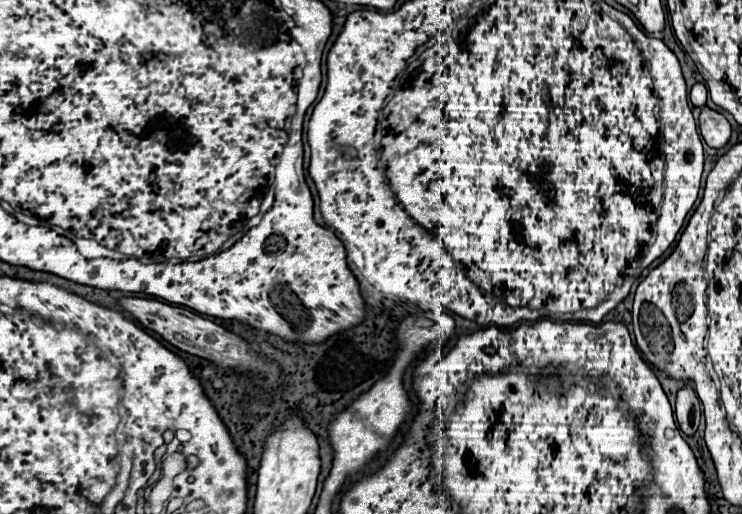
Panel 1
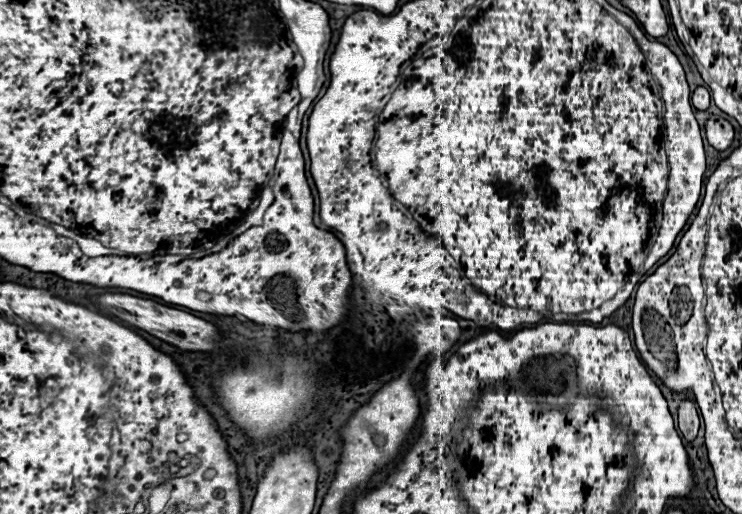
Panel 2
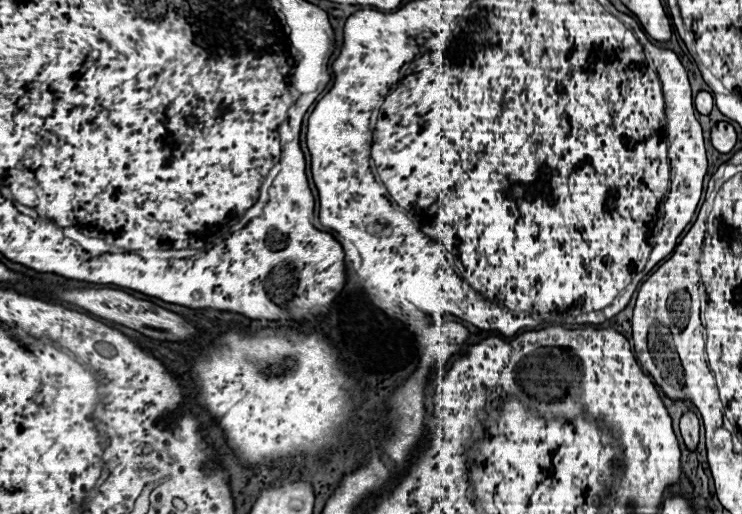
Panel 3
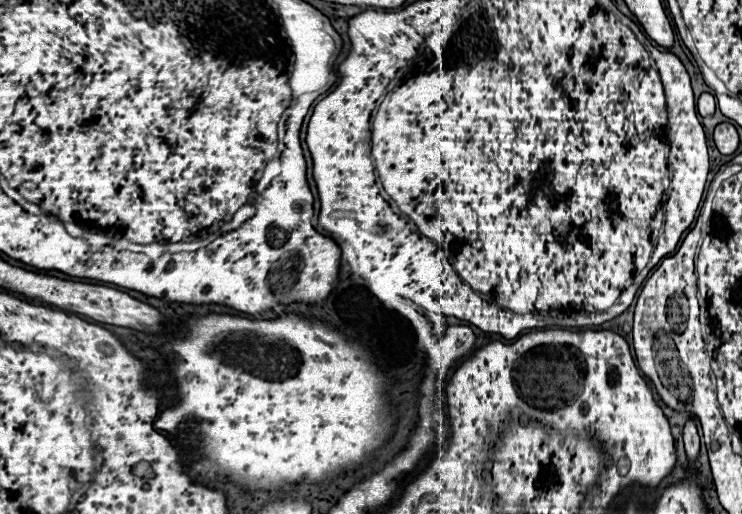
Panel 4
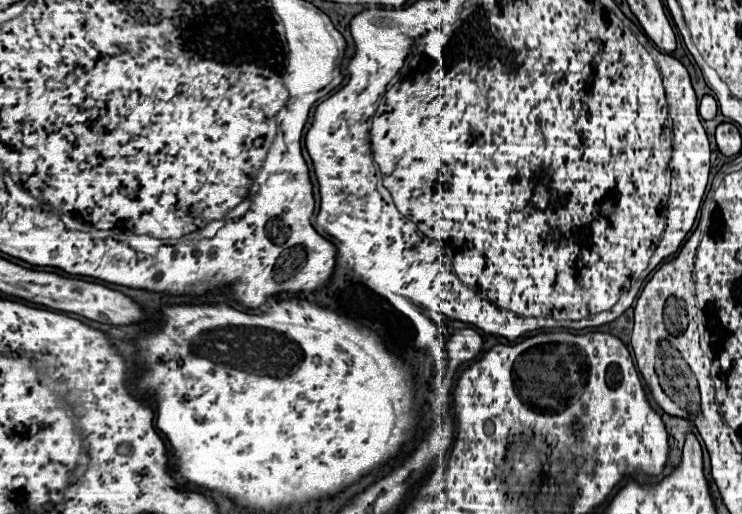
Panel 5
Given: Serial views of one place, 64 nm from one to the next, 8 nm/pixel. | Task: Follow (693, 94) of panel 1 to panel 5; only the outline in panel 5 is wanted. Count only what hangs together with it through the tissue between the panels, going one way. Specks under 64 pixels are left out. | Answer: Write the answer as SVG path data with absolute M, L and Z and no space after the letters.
M704 96L704 98L700 100L700 116L702 116L704 120L712 120L712 118L716 116L716 112L718 112L716 100L714 100L712 96Z

